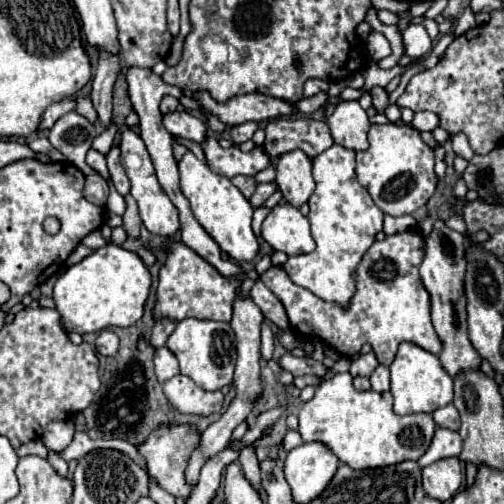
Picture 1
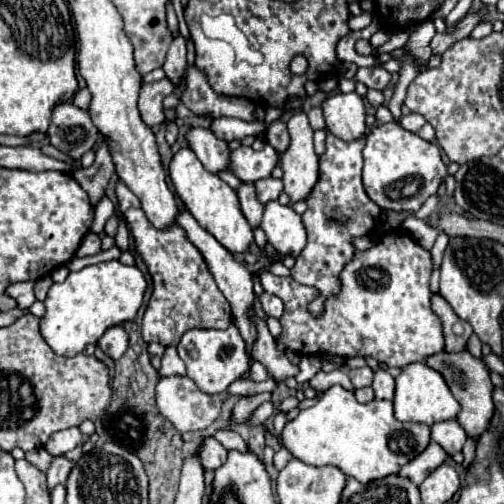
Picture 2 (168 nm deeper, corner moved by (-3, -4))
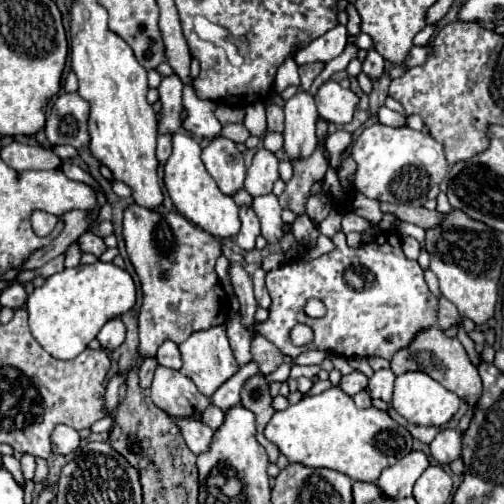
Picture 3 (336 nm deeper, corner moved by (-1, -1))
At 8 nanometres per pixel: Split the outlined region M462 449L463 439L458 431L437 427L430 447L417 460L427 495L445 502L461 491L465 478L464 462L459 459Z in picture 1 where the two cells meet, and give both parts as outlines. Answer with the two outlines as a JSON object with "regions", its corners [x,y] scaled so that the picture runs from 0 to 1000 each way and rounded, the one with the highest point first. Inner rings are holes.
{"regions":[[[[867,847],[853,887],[827,917],[839,929],[883,907],[911,907],[917,891],[919,871],[909,855]]],[[[883,907],[835,929],[841,976],[875,996],[895,994],[913,976],[923,925],[911,907]]]]}

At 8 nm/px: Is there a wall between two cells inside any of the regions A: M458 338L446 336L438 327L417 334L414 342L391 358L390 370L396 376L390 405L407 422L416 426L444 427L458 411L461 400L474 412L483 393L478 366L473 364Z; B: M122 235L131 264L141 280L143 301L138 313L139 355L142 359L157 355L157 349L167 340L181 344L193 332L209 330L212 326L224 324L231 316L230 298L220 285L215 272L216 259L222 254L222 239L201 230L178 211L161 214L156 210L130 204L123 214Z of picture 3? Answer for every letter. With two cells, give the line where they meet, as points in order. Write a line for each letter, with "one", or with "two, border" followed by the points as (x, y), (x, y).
A: two, border (396, 377), (404, 371), (424, 371), (444, 387), (453, 391), (461, 399)
B: one

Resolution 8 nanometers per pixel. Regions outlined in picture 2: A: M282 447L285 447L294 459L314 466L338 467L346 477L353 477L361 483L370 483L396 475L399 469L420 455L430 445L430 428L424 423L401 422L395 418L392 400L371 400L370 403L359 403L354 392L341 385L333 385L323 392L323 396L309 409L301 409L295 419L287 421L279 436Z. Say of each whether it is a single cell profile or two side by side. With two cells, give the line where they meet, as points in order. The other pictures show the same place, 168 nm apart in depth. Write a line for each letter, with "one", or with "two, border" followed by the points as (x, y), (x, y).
A: one

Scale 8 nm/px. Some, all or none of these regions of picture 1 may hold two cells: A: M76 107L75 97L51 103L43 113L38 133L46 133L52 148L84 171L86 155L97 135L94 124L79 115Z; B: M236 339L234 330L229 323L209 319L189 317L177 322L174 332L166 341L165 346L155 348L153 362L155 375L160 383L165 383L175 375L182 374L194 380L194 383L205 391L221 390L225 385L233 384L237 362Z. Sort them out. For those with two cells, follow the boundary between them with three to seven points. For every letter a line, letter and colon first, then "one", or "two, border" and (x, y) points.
A: two, border (75, 111), (70, 110), (66, 112), (46, 132)
B: two, border (164, 346), (178, 361), (180, 373)

